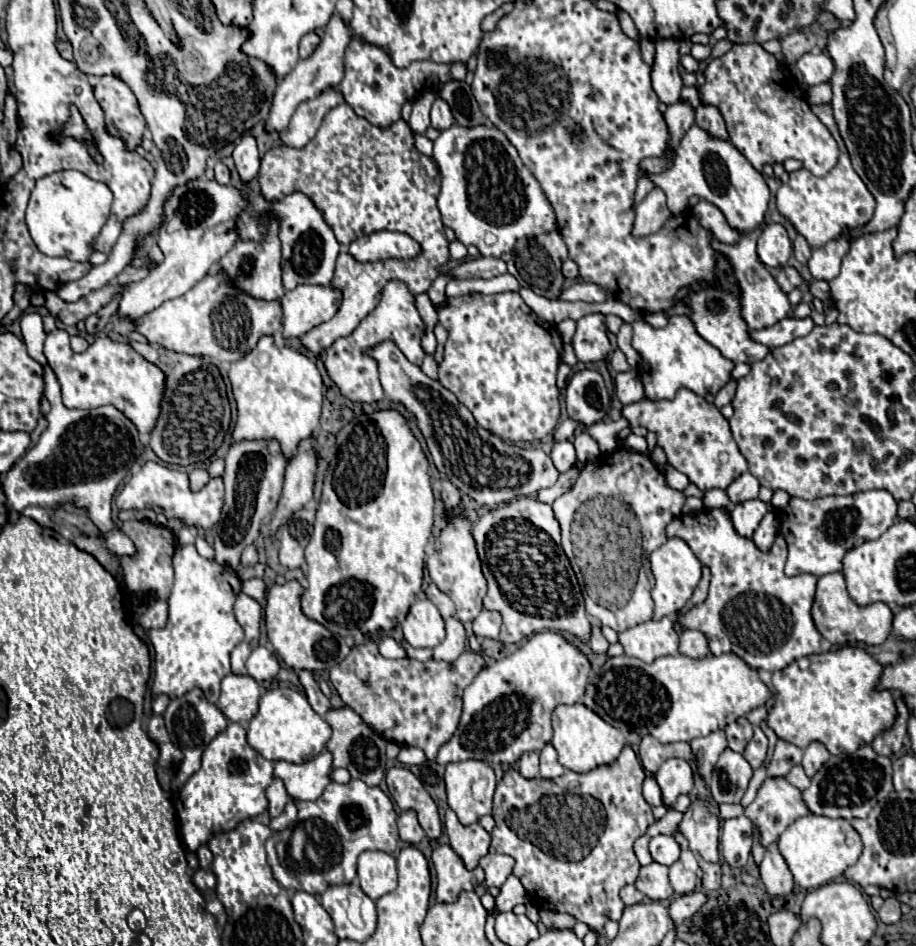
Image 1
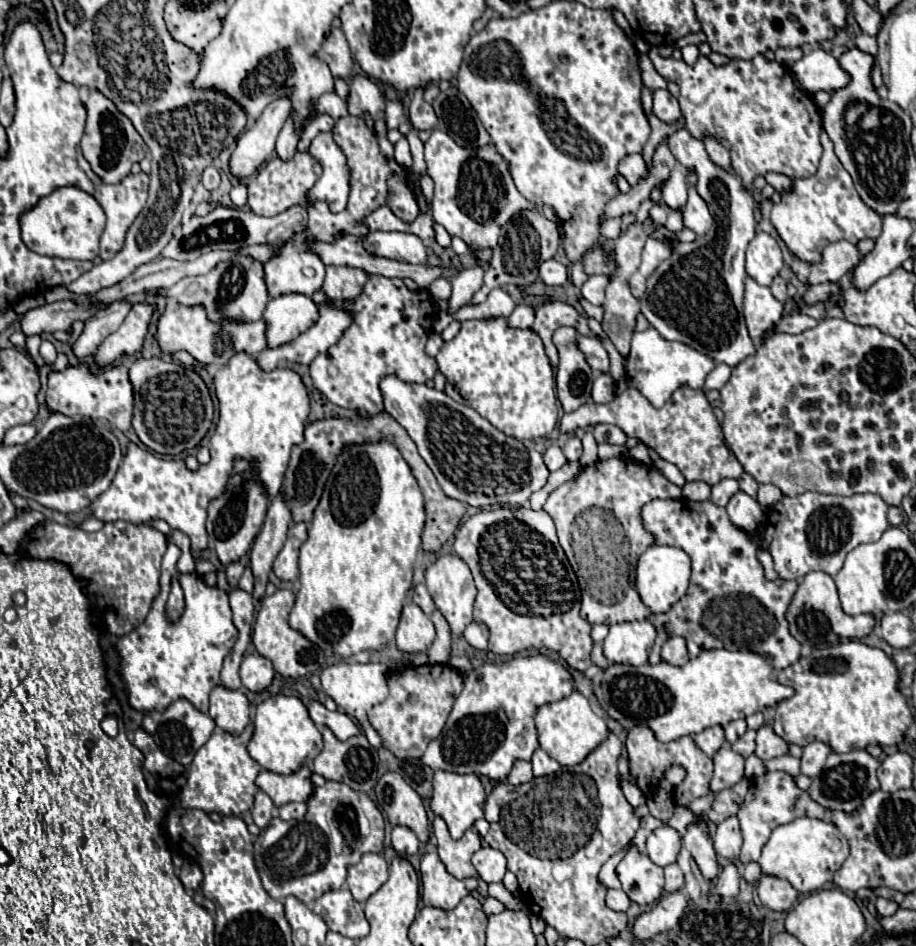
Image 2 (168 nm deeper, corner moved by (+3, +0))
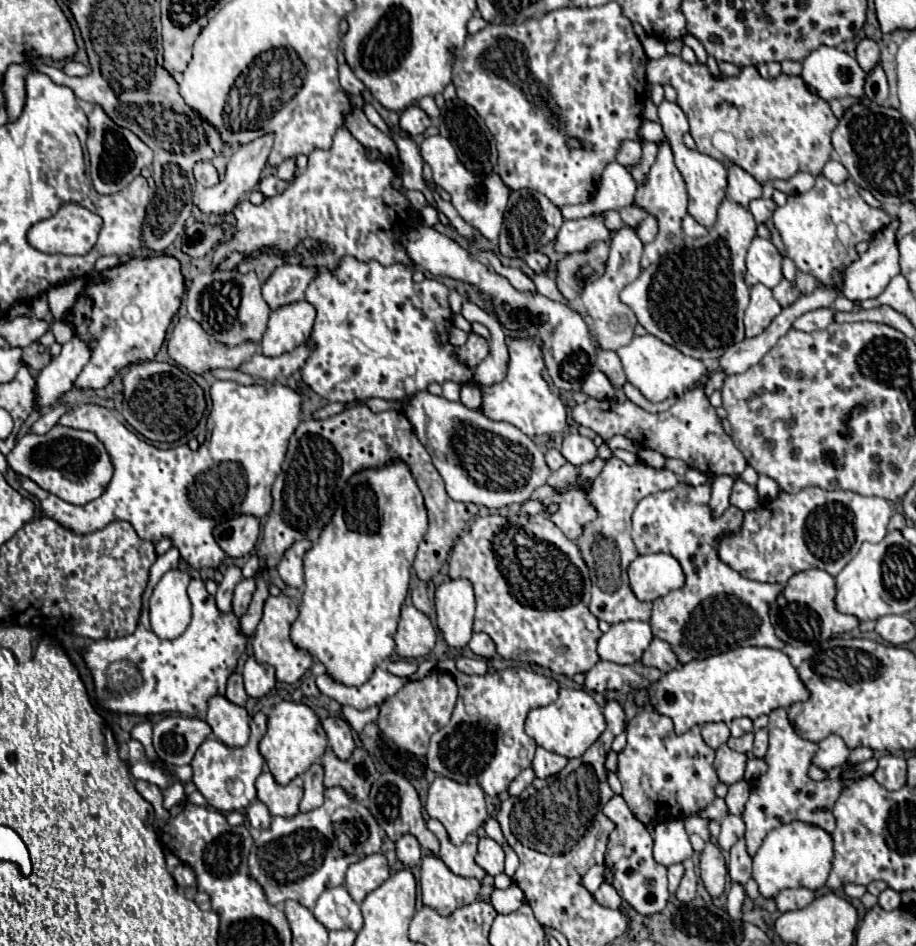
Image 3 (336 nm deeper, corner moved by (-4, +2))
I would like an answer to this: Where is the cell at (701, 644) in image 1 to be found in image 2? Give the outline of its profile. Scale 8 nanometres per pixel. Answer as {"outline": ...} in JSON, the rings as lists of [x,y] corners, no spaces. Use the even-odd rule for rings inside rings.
{"outline":[[[679,636],[669,638],[661,648],[661,660],[669,662],[669,664],[675,664],[675,666],[683,666],[689,660],[685,640],[679,638]]]}

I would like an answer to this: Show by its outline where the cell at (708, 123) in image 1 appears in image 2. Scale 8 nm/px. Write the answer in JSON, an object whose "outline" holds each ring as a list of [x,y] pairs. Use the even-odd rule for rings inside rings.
{"outline":[[[705,138],[705,150],[709,154],[709,160],[725,170],[731,170],[731,158],[729,158],[729,150],[723,148],[715,138]]]}

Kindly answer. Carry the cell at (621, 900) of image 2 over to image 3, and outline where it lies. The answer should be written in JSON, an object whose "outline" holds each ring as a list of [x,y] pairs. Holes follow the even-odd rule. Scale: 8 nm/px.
{"outline":[[[602,884],[596,892],[594,892],[596,900],[600,900],[600,904],[608,906],[608,908],[620,908],[622,904],[622,896],[616,892],[616,888],[612,888],[612,884]]]}

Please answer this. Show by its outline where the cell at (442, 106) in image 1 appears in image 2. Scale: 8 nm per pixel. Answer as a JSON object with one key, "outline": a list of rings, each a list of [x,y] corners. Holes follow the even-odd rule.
{"outline":[[[419,92],[413,94],[413,100],[409,104],[409,120],[415,130],[433,130],[437,126],[437,116],[431,104],[427,104]]]}

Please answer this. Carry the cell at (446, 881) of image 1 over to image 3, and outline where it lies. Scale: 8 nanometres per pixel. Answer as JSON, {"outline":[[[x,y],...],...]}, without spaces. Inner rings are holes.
{"outline":[[[434,854],[422,858],[422,902],[434,908],[438,914],[448,916],[456,908],[472,904],[480,892],[480,882],[476,878],[456,876],[448,866]]]}

